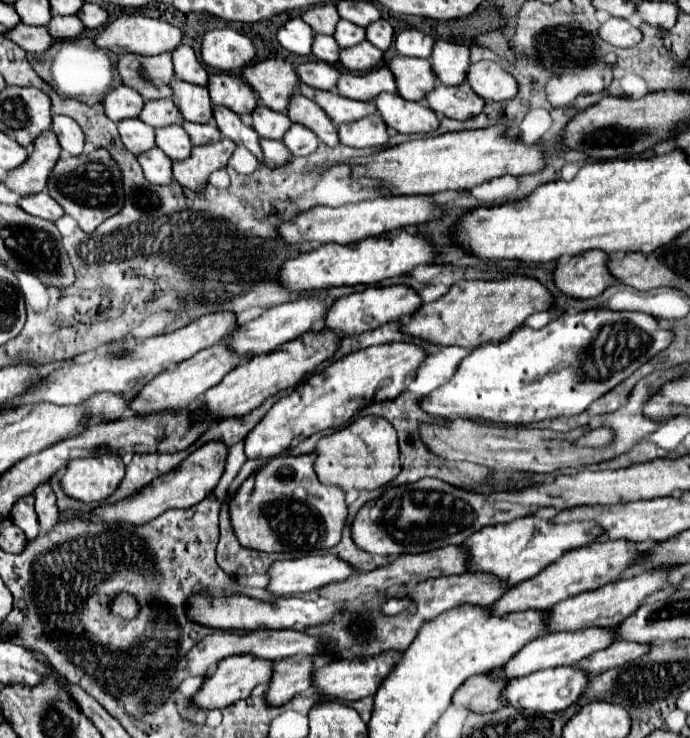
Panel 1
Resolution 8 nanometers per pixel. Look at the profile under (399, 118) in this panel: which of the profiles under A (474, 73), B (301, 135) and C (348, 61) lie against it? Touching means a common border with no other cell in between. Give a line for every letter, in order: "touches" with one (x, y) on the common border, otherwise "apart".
A: apart
B: apart
C: apart

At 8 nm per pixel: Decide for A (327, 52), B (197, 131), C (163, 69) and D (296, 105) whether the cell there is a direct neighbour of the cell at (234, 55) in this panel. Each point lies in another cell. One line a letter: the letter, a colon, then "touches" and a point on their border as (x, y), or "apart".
A: apart
B: apart
C: apart
D: apart

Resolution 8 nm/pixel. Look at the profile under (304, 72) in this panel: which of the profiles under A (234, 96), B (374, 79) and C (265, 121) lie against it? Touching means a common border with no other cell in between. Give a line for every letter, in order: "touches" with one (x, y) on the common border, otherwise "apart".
A: apart
B: touches (338, 79)
C: apart

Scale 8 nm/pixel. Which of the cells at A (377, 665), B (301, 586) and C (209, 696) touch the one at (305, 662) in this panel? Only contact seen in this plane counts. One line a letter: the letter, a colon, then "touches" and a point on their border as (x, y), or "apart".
A: touches (312, 677)
B: apart
C: touches (272, 673)

